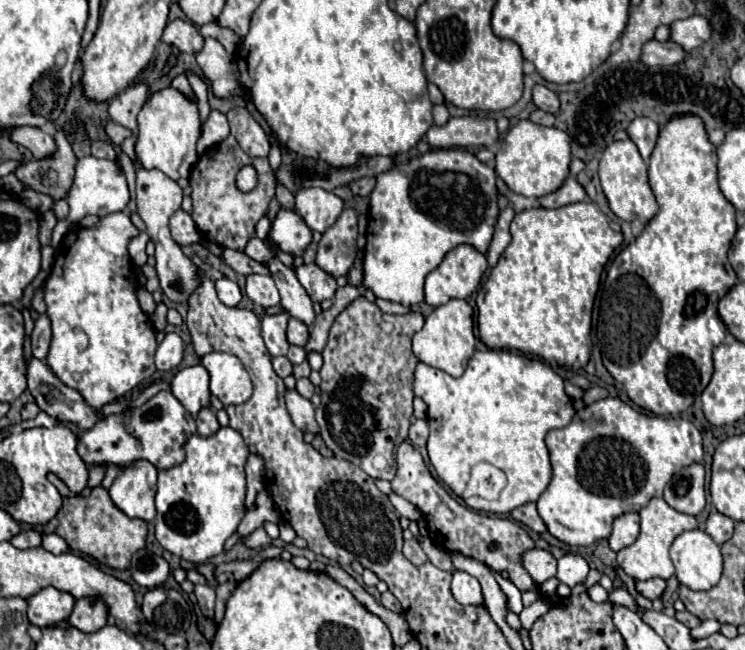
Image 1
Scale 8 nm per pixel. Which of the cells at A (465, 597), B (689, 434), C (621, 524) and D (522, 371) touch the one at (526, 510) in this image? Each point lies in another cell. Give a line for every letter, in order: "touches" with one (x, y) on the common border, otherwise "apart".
A: apart
B: touches (540, 516)
C: apart
D: touches (521, 505)

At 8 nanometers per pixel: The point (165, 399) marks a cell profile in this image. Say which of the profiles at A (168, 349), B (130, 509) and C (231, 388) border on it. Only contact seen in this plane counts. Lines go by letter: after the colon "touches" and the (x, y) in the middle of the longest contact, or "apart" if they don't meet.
A: apart
B: touches (143, 458)
C: apart

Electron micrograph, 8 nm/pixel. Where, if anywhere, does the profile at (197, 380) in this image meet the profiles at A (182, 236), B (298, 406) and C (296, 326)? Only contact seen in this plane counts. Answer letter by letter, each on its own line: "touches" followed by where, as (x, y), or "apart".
A: apart
B: apart
C: apart

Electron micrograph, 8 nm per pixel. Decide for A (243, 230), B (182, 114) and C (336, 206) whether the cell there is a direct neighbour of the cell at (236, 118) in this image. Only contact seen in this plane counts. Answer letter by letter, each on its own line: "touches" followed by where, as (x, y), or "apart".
A: touches (243, 150)
B: apart
C: apart

